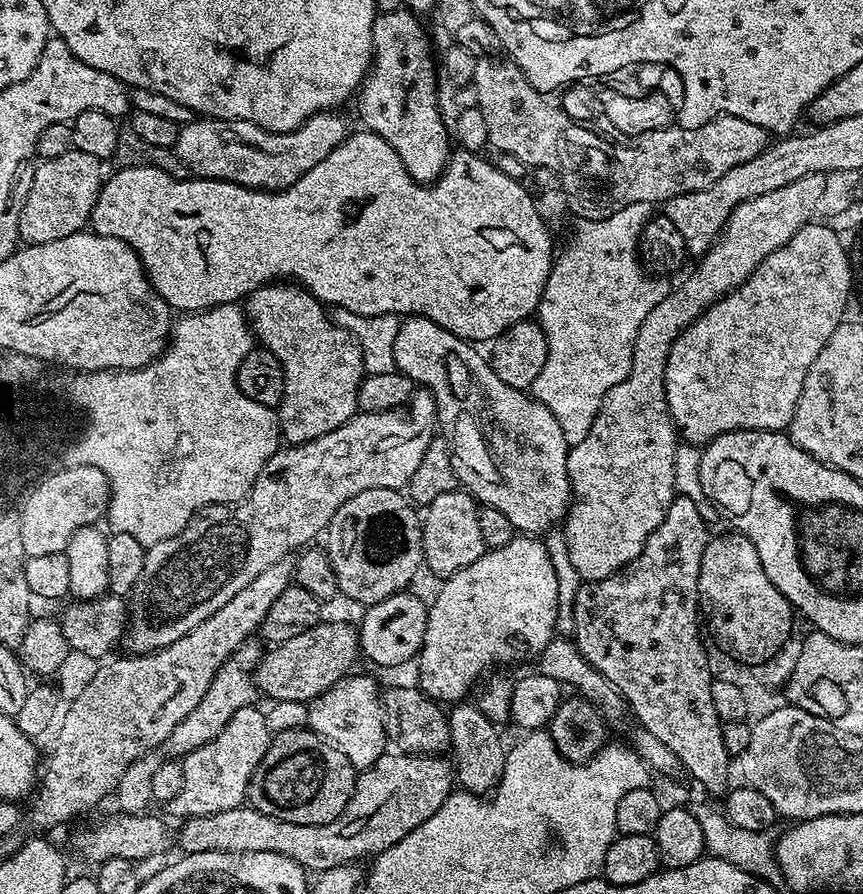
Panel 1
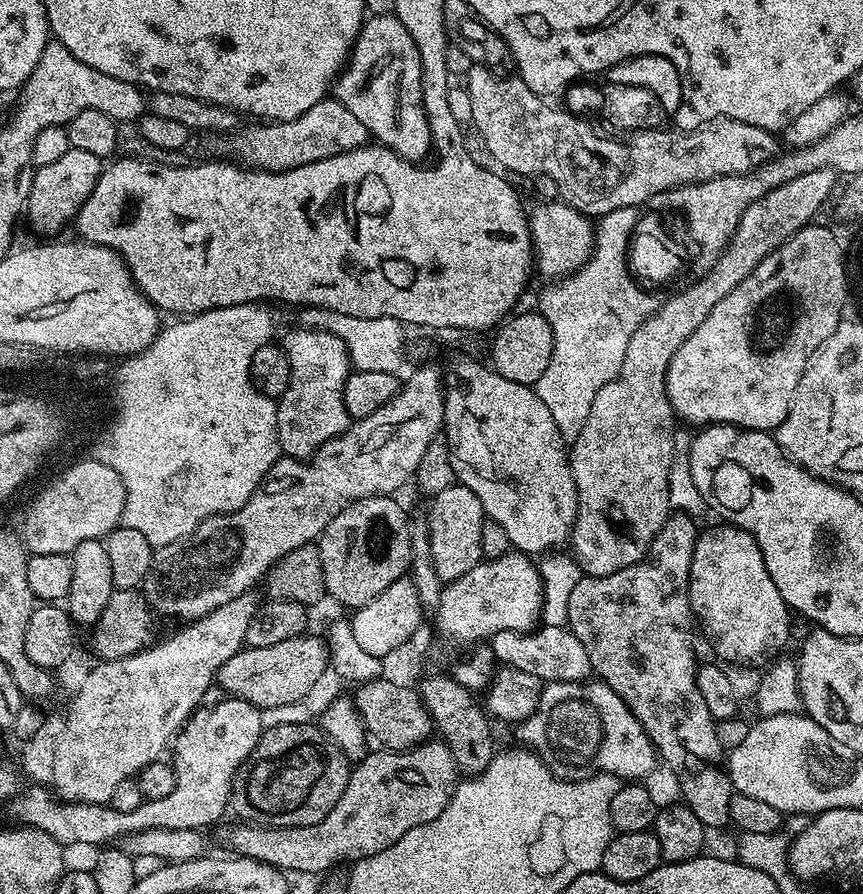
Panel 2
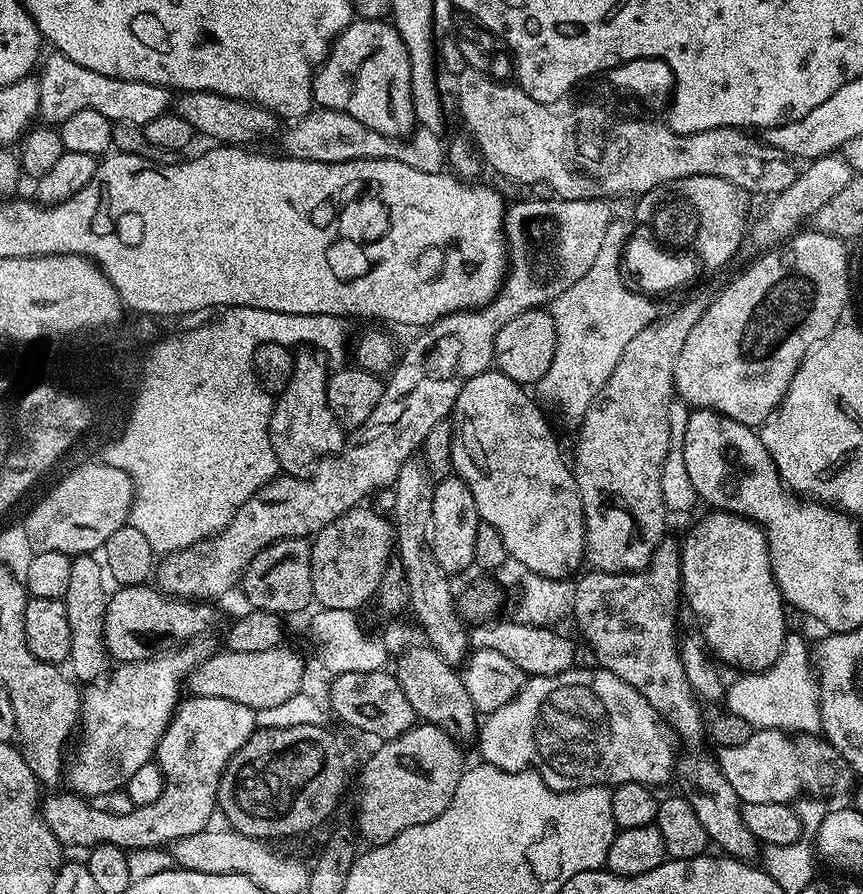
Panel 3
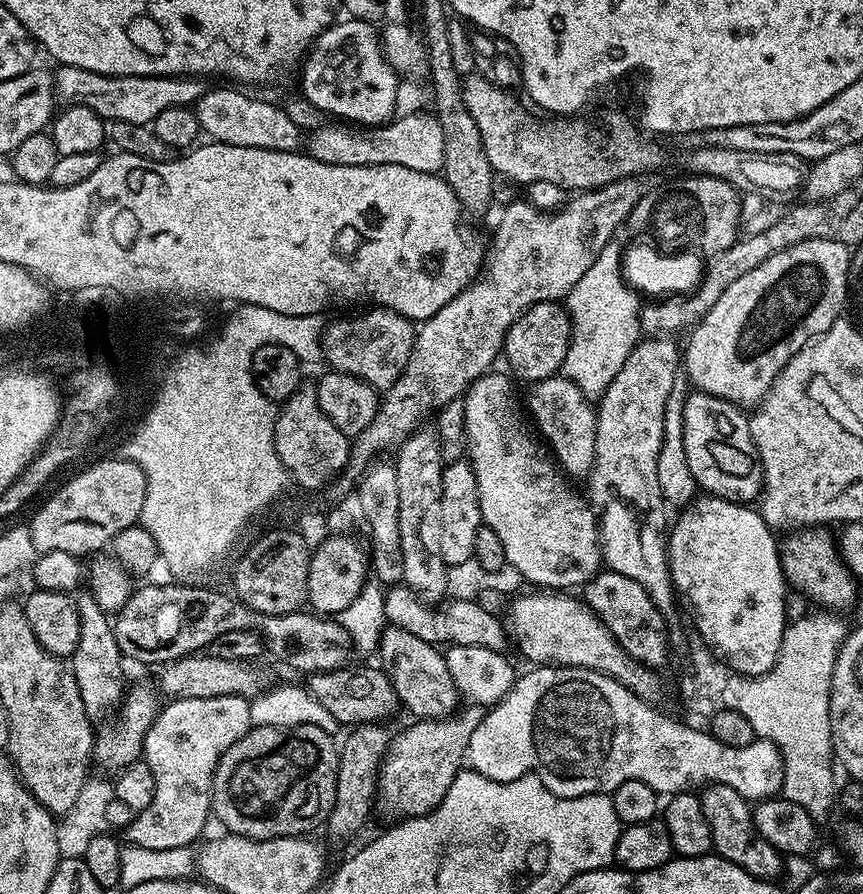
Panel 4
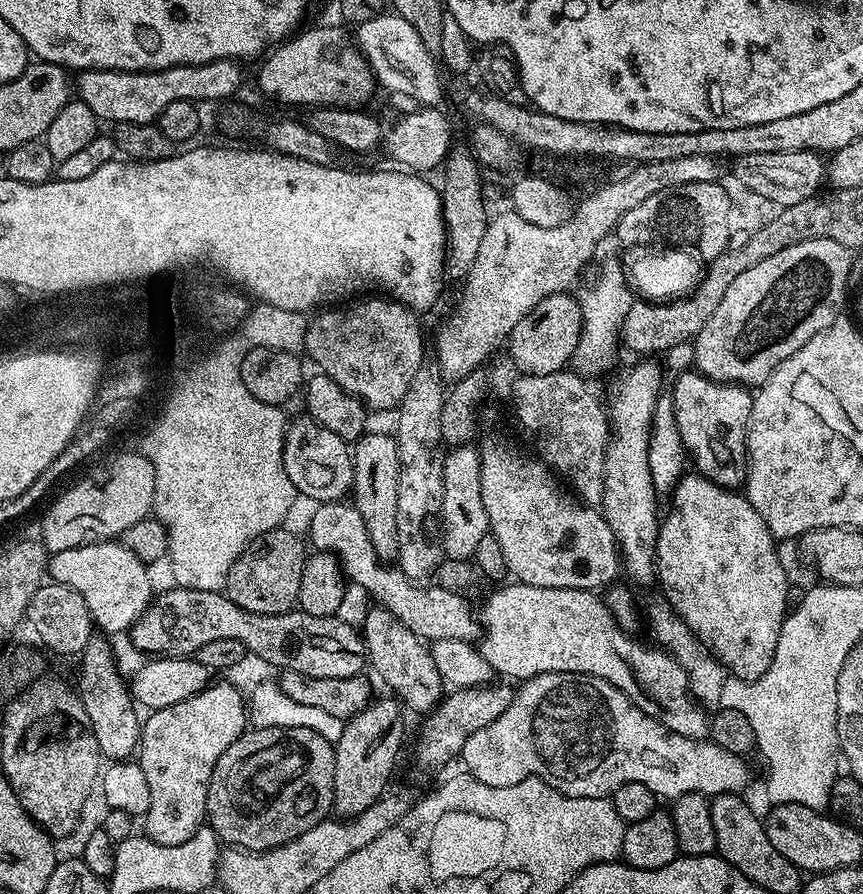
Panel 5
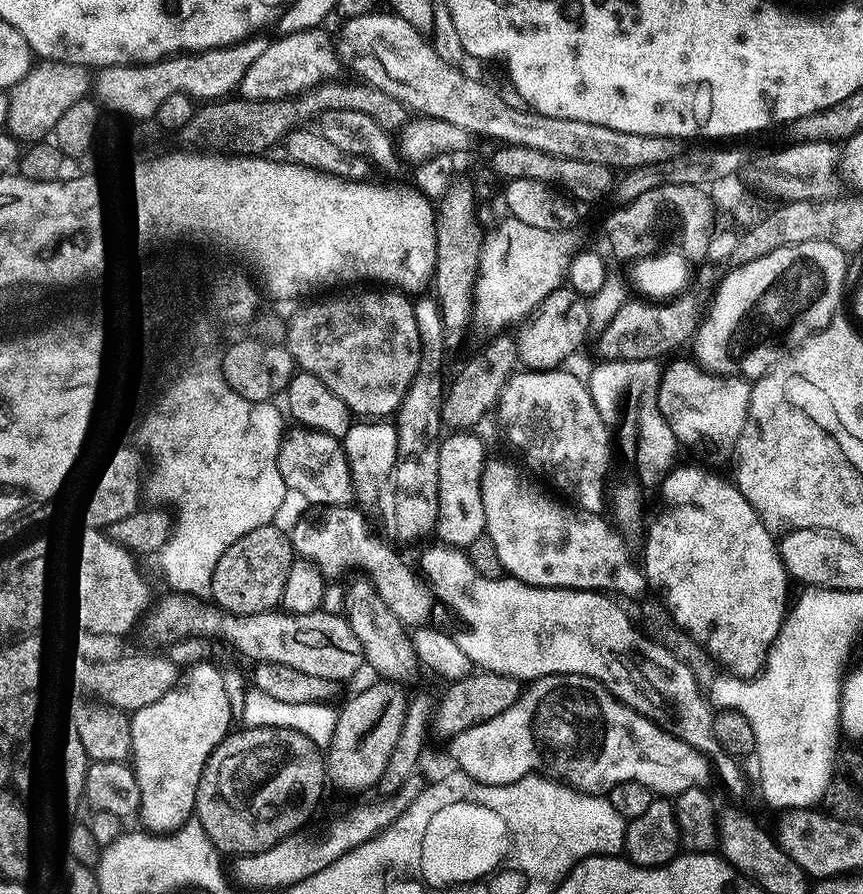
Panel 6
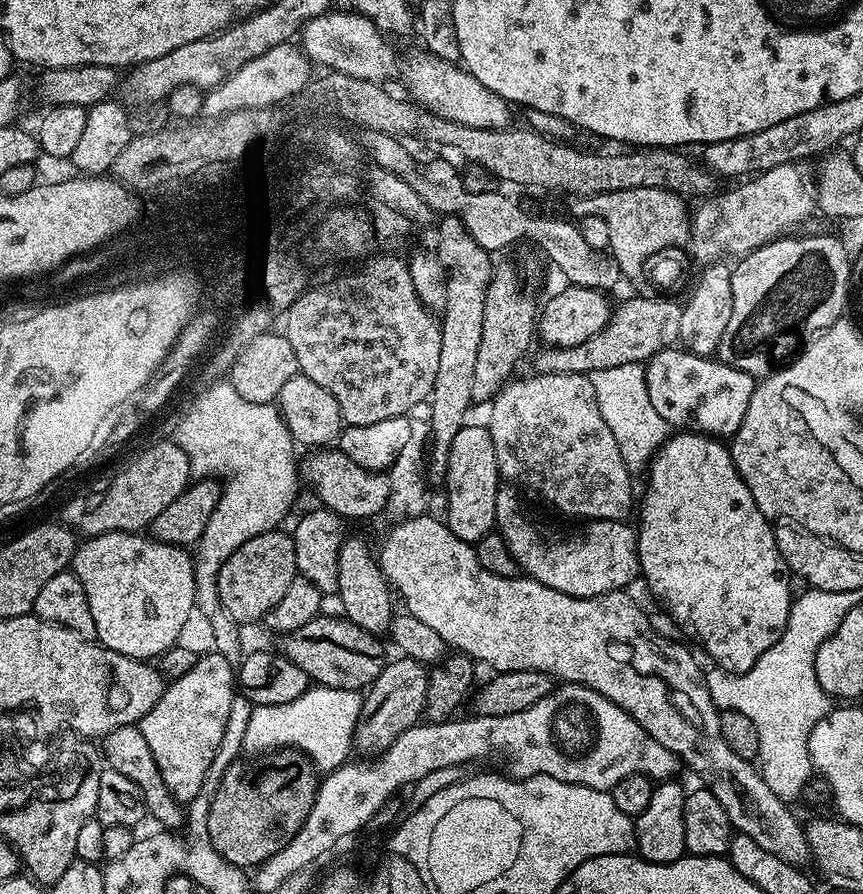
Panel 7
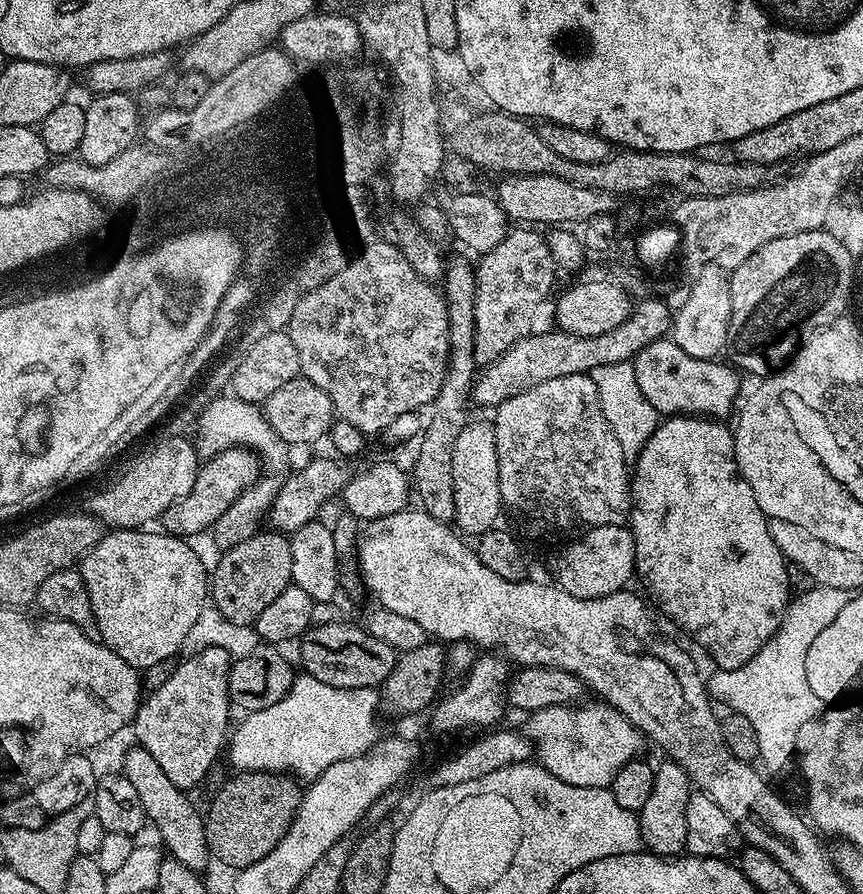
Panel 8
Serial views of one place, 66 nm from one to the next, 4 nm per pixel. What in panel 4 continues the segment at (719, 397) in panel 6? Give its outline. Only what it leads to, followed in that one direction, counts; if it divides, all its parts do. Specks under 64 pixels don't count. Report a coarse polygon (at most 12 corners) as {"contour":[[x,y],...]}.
{"contour":[[689,391],[686,463],[701,493],[751,505],[764,471],[739,404]]}

